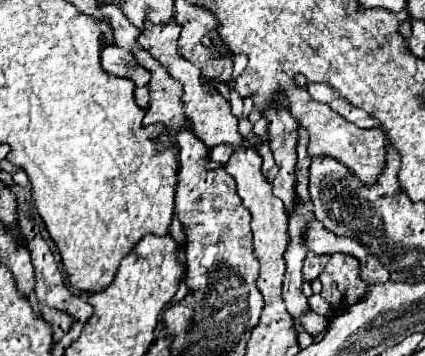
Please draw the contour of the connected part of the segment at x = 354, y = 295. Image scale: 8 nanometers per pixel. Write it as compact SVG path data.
M333 255L321 275L321 283L321 295L337 311L355 305L367 293L369 287L361 281L359 261L353 255Z

